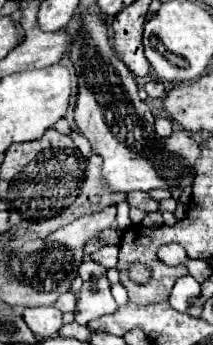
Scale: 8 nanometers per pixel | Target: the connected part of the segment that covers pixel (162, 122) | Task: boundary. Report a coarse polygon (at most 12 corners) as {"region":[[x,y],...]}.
{"region":[[156,116],[156,134],[162,138],[172,134],[172,120]]}

